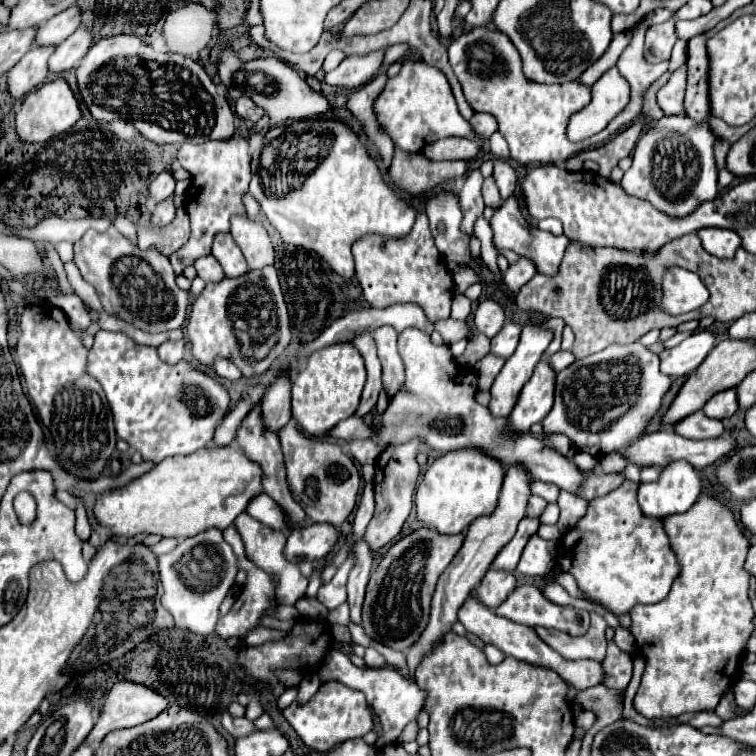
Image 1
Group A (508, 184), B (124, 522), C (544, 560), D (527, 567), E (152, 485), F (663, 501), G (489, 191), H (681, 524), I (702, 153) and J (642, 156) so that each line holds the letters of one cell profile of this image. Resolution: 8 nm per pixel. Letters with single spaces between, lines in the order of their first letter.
A
B E
C D
F
G
H
I J

